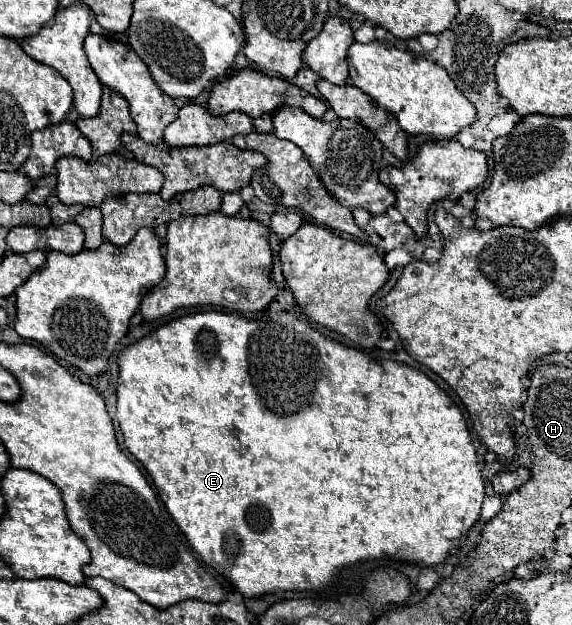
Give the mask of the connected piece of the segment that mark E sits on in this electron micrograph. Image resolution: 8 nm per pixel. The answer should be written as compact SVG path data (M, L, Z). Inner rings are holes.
M197 312L175 318L159 326L151 336L127 346L117 362L117 420L125 448L149 472L167 512L181 528L191 548L245 598L259 598L277 590L323 590L337 582L341 568L367 560L393 558L423 568L437 566L447 558L449 550L459 548L467 540L467 532L481 516L485 498L483 478L467 422L457 404L423 372L391 360L377 362L355 348L321 336L303 318L273 312L269 320L247 320L231 312Z

